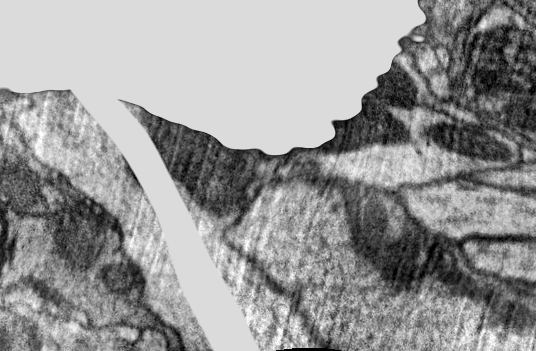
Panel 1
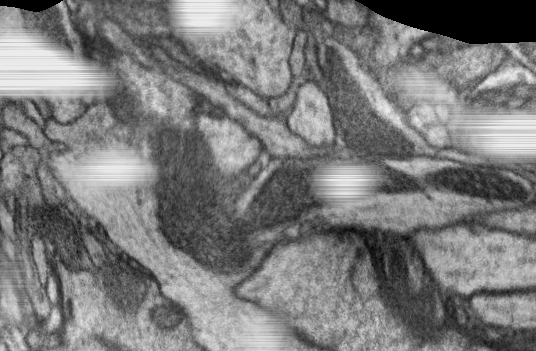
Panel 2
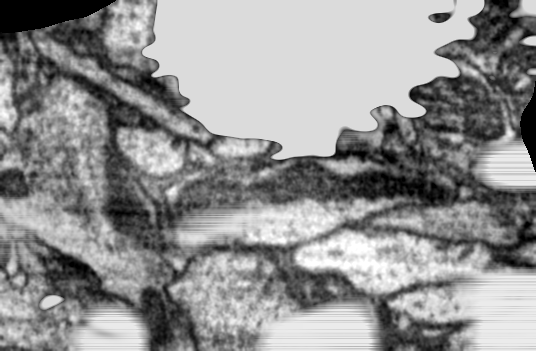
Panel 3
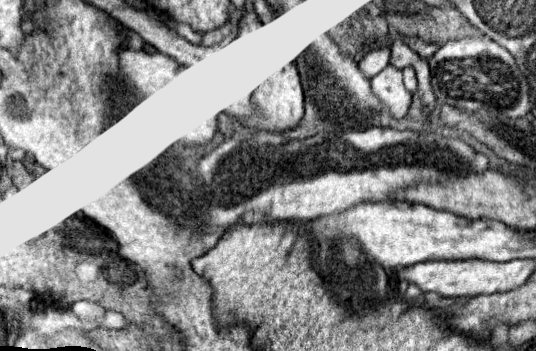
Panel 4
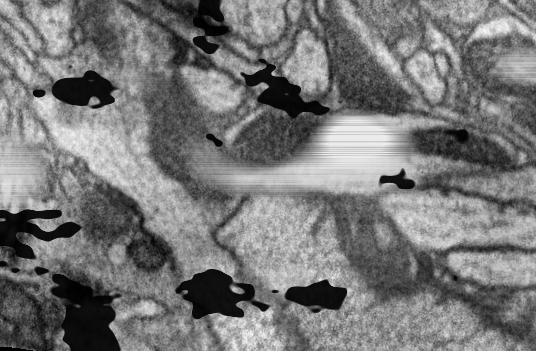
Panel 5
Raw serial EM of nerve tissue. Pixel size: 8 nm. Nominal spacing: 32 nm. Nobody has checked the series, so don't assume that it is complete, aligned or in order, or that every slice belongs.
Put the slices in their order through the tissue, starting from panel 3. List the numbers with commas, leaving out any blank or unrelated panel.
3, 4, 5, 2, 1

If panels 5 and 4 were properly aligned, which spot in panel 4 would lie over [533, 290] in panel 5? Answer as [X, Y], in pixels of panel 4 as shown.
[496, 296]

